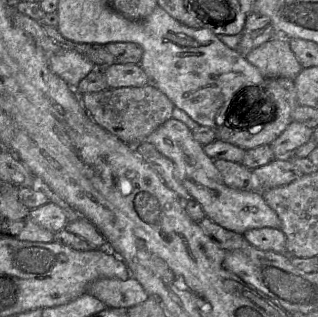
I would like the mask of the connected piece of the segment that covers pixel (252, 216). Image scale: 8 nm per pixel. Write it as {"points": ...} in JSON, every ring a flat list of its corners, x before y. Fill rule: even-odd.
{"points":[[173,118,169,119,148,135,144,141,154,145,162,155,174,163,177,179,188,191,191,199,202,205,205,216,216,224,242,235,249,229,264,227,280,229,281,221,276,212,266,203,262,193,260,191,241,191,227,186,215,167,214,160,205,154,204,146,194,139,193,132,181,121]]}

